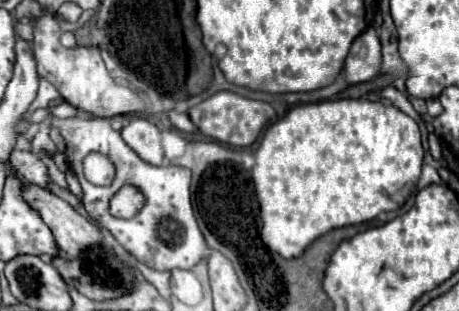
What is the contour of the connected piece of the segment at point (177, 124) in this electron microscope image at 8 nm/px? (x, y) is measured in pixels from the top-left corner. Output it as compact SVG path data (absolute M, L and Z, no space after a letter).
M169 111L169 113L165 113L167 115L167 119L169 119L169 123L175 127L175 129L179 129L179 131L185 131L185 133L191 133L191 131L197 131L195 127L193 127L193 123L191 123L191 119L189 119L189 115L187 113L179 113L179 111Z

